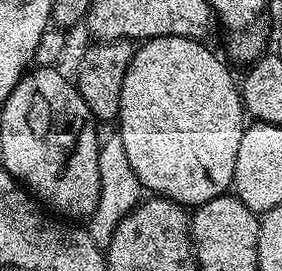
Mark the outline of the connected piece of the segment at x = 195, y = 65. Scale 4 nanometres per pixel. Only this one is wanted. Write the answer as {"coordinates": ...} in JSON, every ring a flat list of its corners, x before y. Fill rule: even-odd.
{"coordinates":[[177,36,145,40,133,51,126,78,122,78,118,134,141,189,149,188,149,193,185,206,205,204,231,189,234,158,238,158,238,145,246,127,246,109,237,77,232,77,231,70,208,46]]}

